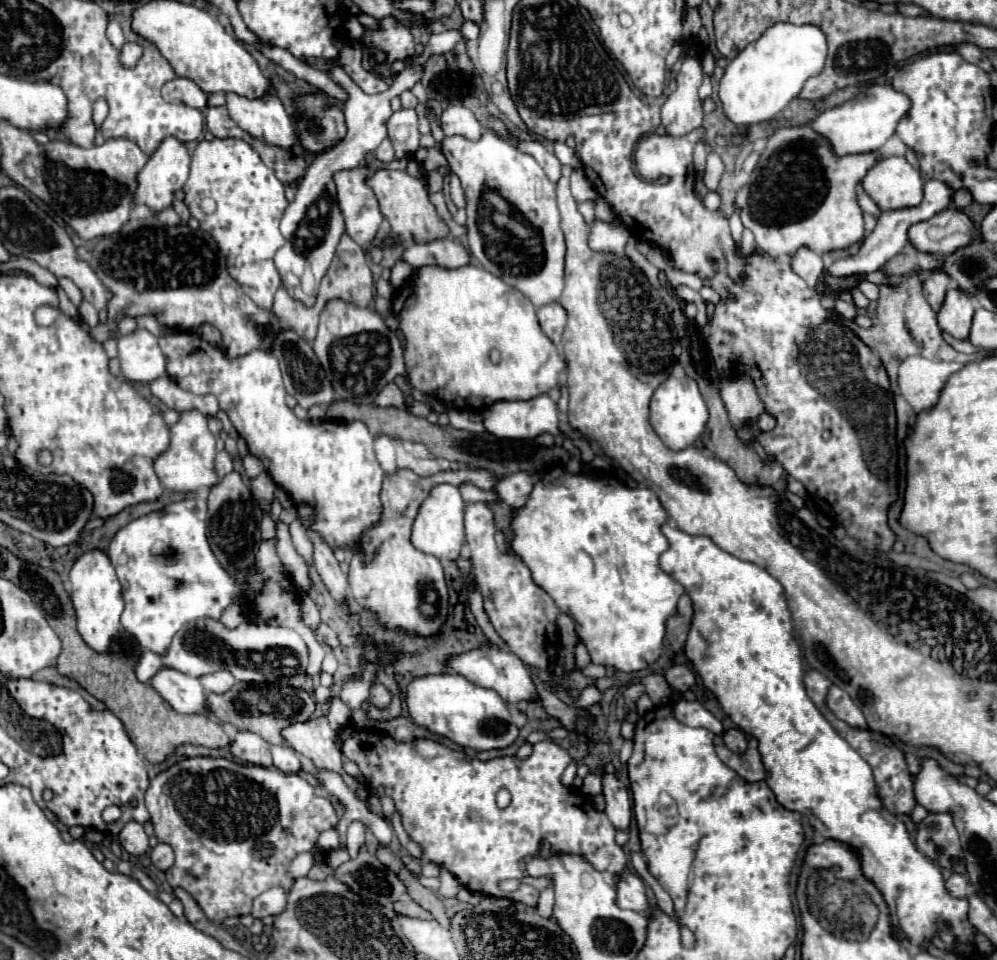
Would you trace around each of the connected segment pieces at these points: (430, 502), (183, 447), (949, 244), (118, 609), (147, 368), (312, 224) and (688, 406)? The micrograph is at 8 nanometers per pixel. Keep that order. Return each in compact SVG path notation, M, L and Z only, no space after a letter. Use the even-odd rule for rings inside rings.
M437 484L425 502L419 508L419 514L413 524L413 534L411 534L411 544L425 552L433 554L435 558L445 558L445 560L457 560L461 554L461 546L465 542L465 532L463 532L463 508L465 502L461 498L461 492L451 486L451 484Z
M183 412L181 420L171 426L171 446L163 452L155 462L155 472L161 484L179 494L193 494L199 488L213 488L219 484L219 476L215 472L215 436L207 428L207 418L199 412Z
M949 206L931 220L911 226L909 240L923 252L951 256L953 252L979 240L981 232L957 206Z
M101 550L85 552L71 568L71 600L77 612L77 630L85 644L95 652L109 652L109 644L119 634L121 612L123 612L123 596L117 574Z
M135 330L117 340L121 374L129 382L153 382L167 374L159 340L147 330Z
M453 28L447 32L439 32L439 34L435 32L431 36L429 44L425 46L425 50L419 56L415 56L413 64L407 64L403 72L393 76L393 84L389 86L389 90L375 94L375 96L365 94L339 66L329 74L349 94L349 98L345 102L345 110L343 110L345 112L345 124L347 124L347 136L337 146L325 150L323 154L317 154L313 158L313 162L309 164L305 176L301 178L301 182L297 186L295 200L287 206L287 210L281 218L281 234L285 238L285 244L275 254L275 266L279 270L283 288L289 292L289 296L299 300L307 308L315 304L319 284L321 284L321 280L323 280L323 276L325 276L325 272L327 272L327 268L335 256L335 250L337 250L341 236L345 234L345 218L341 216L341 210L337 204L337 188L333 184L333 176L341 170L359 168L365 162L365 154L373 152L383 142L383 138L387 138L387 122L393 114L391 98L399 96L405 90L411 90L423 78L423 70L427 66L427 60L433 54L447 54L461 40L463 40L461 28Z
M669 376L653 394L651 398L651 426L655 428L657 436L663 440L663 444L671 450L685 450L689 446L693 446L701 434L705 432L705 424L707 424L709 412L705 406L705 400L697 388L695 380L689 380L689 376L685 378L675 378Z

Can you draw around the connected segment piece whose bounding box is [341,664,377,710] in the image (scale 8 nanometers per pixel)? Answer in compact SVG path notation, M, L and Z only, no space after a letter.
M365 664L365 666L363 666L363 674L361 674L357 680L349 680L349 682L343 686L341 700L343 700L351 710L353 710L353 708L361 708L361 706L365 704L371 684L377 682L375 672L377 672L377 666L375 666L375 664Z

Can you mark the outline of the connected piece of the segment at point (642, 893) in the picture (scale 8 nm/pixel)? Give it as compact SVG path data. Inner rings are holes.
M623 874L619 882L615 884L617 888L617 904L619 908L625 910L635 910L635 912L649 912L649 892L643 880L635 874Z

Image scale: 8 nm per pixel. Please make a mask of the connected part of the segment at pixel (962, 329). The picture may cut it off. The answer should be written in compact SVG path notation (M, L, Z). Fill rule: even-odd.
M949 290L941 304L941 310L937 312L939 328L943 332L951 334L953 338L965 340L965 338L969 338L973 312L975 312L975 306L965 292Z

